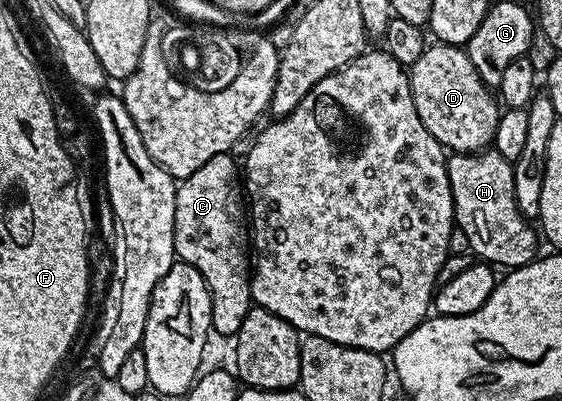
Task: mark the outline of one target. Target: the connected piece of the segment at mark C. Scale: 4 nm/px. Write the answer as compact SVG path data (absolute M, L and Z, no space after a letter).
M231 152L222 155L214 155L214 159L210 159L206 163L202 163L202 167L198 167L198 171L194 171L194 175L183 178L176 187L176 202L174 203L174 247L176 248L176 256L179 260L185 261L190 267L194 267L202 275L204 282L208 284L208 293L212 296L212 333L235 338L236 332L242 327L242 319L246 319L249 309L253 308L252 300L252 278L250 276L250 233L246 228L246 197L242 192L242 173L238 168L237 158L233 157Z

